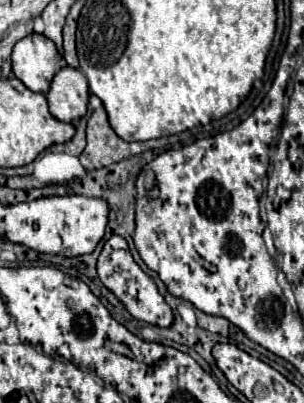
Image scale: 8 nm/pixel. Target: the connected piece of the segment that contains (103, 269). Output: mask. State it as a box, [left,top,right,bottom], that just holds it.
[97,235,173,327]

